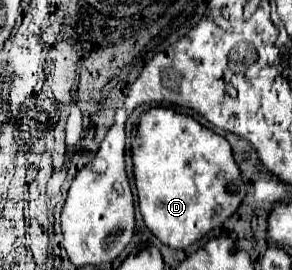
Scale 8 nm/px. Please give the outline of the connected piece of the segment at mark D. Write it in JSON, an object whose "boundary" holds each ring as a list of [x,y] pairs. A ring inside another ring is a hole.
{"boundary":[[[156,106],[140,114],[136,136],[132,138],[134,180],[138,190],[138,206],[146,228],[170,248],[188,248],[206,232],[220,226],[236,212],[246,196],[246,186],[232,158],[230,144],[216,132],[204,128],[188,114],[178,114],[172,108]]]}

